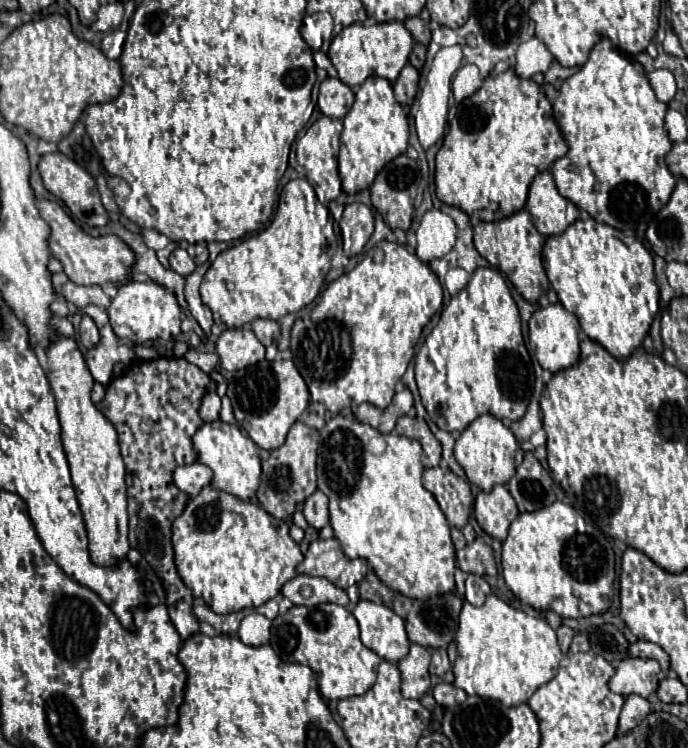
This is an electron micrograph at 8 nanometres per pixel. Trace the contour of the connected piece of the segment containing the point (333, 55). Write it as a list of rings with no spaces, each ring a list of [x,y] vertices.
[[[382,22],[382,24],[374,24],[374,26],[354,23],[344,28],[332,40],[328,56],[334,64],[334,68],[338,70],[338,78],[348,86],[360,86],[370,76],[382,76],[382,78],[394,82],[398,78],[402,66],[408,64],[412,46],[414,46],[414,38],[404,28],[402,22]]]

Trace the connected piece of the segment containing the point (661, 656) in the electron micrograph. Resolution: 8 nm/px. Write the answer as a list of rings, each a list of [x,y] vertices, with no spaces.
[[[638,640],[638,642],[630,644],[630,656],[634,656],[634,658],[656,658],[660,662],[662,672],[670,672],[670,656],[658,644]]]

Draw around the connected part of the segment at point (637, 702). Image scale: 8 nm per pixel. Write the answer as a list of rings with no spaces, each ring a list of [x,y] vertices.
[[[630,694],[626,696],[622,714],[620,714],[620,722],[618,722],[618,730],[620,732],[628,732],[634,726],[638,726],[646,716],[650,714],[650,702],[638,694]]]

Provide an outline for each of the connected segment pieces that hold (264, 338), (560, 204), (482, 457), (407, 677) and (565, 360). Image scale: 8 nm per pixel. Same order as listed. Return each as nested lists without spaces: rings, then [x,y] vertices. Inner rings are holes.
[[[254,320],[252,332],[256,334],[256,338],[264,346],[270,346],[272,342],[276,342],[280,338],[280,326],[278,326],[276,320]]]
[[[540,172],[528,190],[526,210],[532,216],[536,230],[544,236],[554,236],[566,230],[574,220],[578,220],[578,206],[568,198],[560,196],[552,174]]]
[[[492,414],[478,416],[466,430],[460,432],[454,446],[454,456],[458,464],[464,468],[468,480],[476,484],[480,490],[490,490],[494,484],[506,484],[506,480],[514,474],[514,454],[518,450],[518,442],[512,430]]]
[[[410,644],[410,652],[398,662],[402,674],[402,694],[406,698],[420,700],[424,692],[430,688],[430,674],[428,674],[430,654],[420,644]]]
[[[560,302],[558,304],[550,304],[546,308],[538,308],[530,322],[528,322],[528,338],[530,338],[530,346],[534,348],[534,354],[540,362],[542,368],[550,370],[550,372],[558,372],[564,370],[568,366],[572,366],[578,360],[580,354],[580,324],[578,318],[566,310]]]

